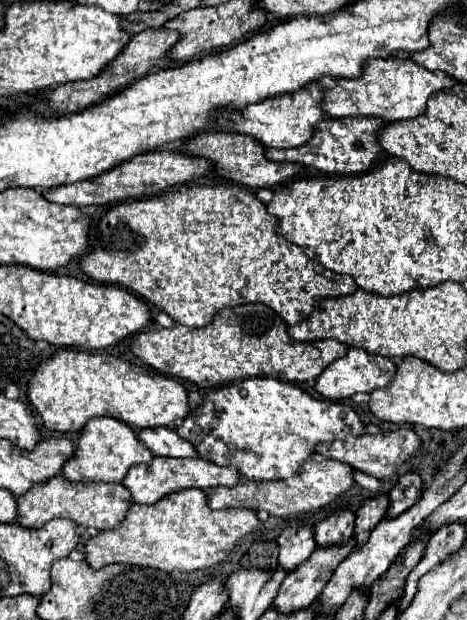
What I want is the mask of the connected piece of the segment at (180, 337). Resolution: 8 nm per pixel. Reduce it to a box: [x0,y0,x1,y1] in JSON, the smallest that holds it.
[130,304,348,388]

